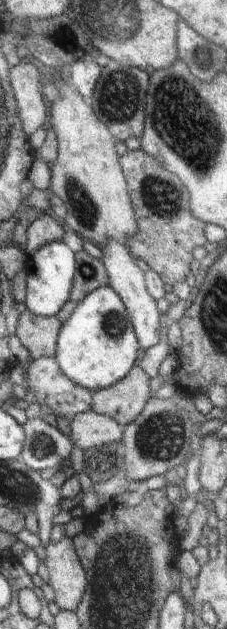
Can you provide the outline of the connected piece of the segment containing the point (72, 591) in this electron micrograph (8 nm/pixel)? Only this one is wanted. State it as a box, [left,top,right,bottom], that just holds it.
[40,539,87,612]

